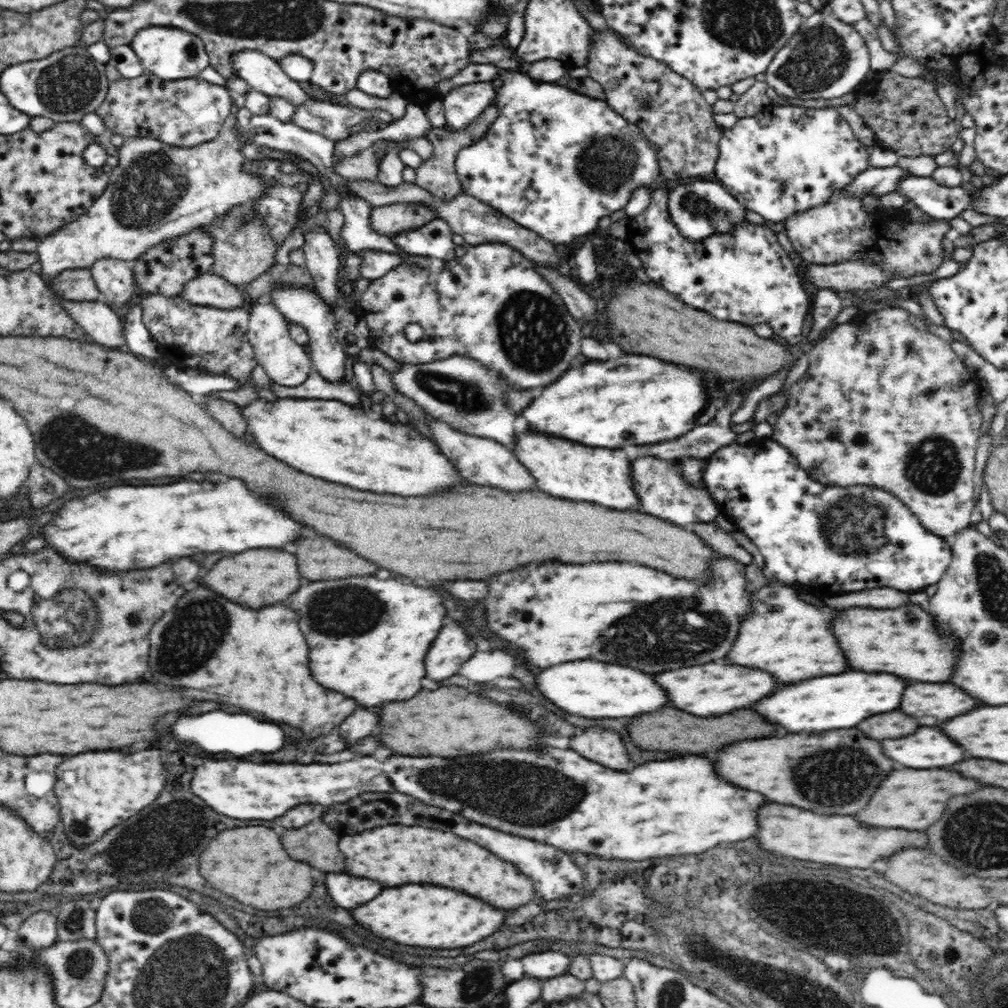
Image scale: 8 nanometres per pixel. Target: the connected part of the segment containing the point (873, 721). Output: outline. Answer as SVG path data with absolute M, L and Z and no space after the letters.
M884 712L870 716L866 722L858 724L858 728L866 736L880 740L880 738L900 738L904 734L912 734L912 730L918 728L918 722L902 712Z

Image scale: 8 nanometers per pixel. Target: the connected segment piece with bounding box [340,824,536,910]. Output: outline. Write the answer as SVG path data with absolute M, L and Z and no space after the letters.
M390 824L374 830L364 830L362 834L344 836L340 840L340 850L346 856L346 872L360 878L370 878L380 882L384 888L394 888L402 884L434 884L454 888L476 896L498 910L516 910L536 894L535 883L520 870L486 848L456 838L454 834L422 828L422 826L402 826Z

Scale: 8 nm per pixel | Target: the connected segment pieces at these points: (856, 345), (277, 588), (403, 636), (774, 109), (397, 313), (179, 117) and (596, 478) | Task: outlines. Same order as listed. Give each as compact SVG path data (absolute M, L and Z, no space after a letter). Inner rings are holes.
M874 306L853 322L836 325L830 334L823 338L808 352L808 370L805 374L792 383L787 390L786 406L778 415L773 427L771 437L785 446L790 454L799 462L813 479L819 480L824 485L838 485L852 487L854 485L872 485L883 487L891 491L900 501L914 513L919 521L940 538L951 540L960 530L970 526L970 516L975 503L974 498L974 456L978 448L982 428L982 418L985 415L977 400L981 386L980 377L976 376L960 360L946 340L928 331L920 318L912 315L908 310L900 307L887 307L885 309Z
M262 548L262 550L248 550L242 554L234 554L230 558L222 558L202 578L202 584L236 604L258 610L258 608L270 606L278 600L288 598L292 594L292 590L296 590L296 586L300 586L298 578L300 576L296 570L296 558L292 554L280 552L274 548L270 548L270 550Z
M350 576L350 578L338 578L338 580L320 580L320 582L310 582L310 584L302 584L286 602L286 606L290 606L292 610L296 610L298 614L298 626L302 630L302 634L306 636L306 642L310 646L310 674L312 678L322 684L324 688L336 690L348 698L354 698L358 704L364 706L376 706L380 702L392 702L392 700L404 700L404 698L412 698L412 694L416 694L422 686L420 678L424 678L424 650L428 650L428 646L432 644L432 638L436 638L440 626L442 626L442 618L446 614L440 594L434 591L430 586L414 586L414 584L404 584L402 580L378 580L378 578L360 578L360 576Z
M768 104L762 112L738 119L733 128L723 130L719 143L719 158L715 165L716 178L746 209L776 223L804 210L828 202L836 191L871 166L867 147L856 139L848 121L835 108L808 108L800 105Z
M484 243L470 246L467 251L460 252L455 261L452 262L449 269L442 269L440 272L432 272L428 268L420 266L396 266L396 269L389 270L376 280L371 280L368 288L358 295L357 313L367 322L371 347L382 350L386 356L400 363L429 363L444 360L451 356L464 356L472 358L478 364L485 366L493 376L497 378L506 378L504 382L508 386L520 386L520 388L536 388L536 386L546 386L548 382L554 382L564 370L570 368L572 360L580 354L580 342L582 342L582 328L580 324L570 316L570 312L564 306L564 300L558 296L558 292L552 290L552 285L535 269L535 265L529 258L526 258L519 250L500 243ZM408 324L420 324L423 335L419 341L411 342L406 339L404 330Z
M144 72L136 78L121 76L118 80L109 81L107 98L95 113L113 135L149 137L165 145L187 148L219 137L234 103L229 91L197 77L162 81L152 73Z
M518 434L516 436L516 458L532 470L532 476L538 482L538 488L568 500L584 500L600 506L608 506L614 510L638 510L640 500L634 492L630 462L626 460L624 450L610 448L590 448L582 444L574 444L570 440L552 438L544 434ZM628 474L628 476L626 476Z

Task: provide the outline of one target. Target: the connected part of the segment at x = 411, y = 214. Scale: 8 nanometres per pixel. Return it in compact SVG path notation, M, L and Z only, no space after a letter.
M402 202L372 207L369 223L372 230L391 238L400 232L422 226L434 218L438 218L438 216L431 208L423 204Z

